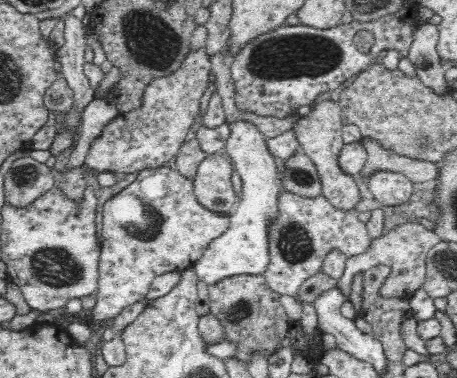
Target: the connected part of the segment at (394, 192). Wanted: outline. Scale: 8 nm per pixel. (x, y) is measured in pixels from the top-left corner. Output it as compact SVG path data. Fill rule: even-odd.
M373 171L366 179L366 184L375 200L390 207L407 203L414 193L413 183L397 171Z

